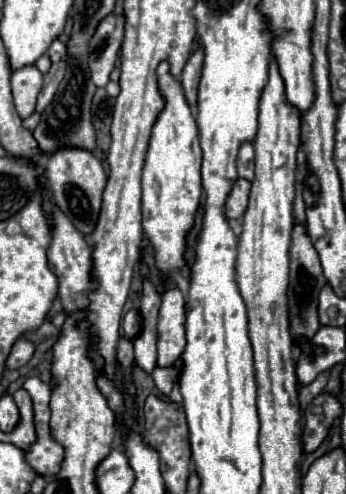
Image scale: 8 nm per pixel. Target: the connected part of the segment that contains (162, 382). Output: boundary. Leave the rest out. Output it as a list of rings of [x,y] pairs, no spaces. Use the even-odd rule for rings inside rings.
[[[155,367],[155,371],[151,375],[153,375],[153,381],[155,381],[159,393],[169,395],[171,389],[173,389],[173,385],[175,385],[175,381],[177,381],[177,369],[175,367],[169,367],[169,369]]]

